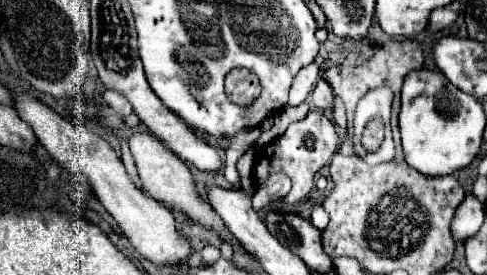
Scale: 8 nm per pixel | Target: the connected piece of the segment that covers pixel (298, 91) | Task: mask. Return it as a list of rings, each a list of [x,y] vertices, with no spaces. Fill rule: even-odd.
[[[314,62],[298,72],[291,86],[287,105],[298,106],[306,100],[312,87],[317,83],[318,72],[319,67]]]

